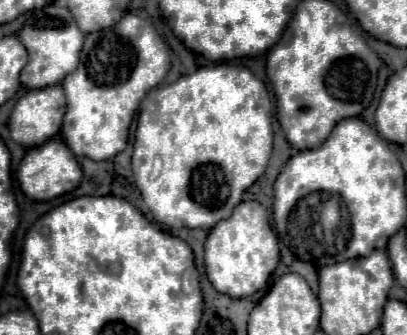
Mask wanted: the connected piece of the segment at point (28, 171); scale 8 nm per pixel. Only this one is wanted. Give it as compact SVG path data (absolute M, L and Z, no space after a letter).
M52 138L52 140L44 142L42 146L30 148L26 152L26 156L22 158L22 162L18 166L16 176L18 176L22 192L28 198L32 198L32 200L52 200L52 198L58 198L66 192L76 190L76 186L82 180L82 168L78 164L76 156L70 152L70 148L62 140Z

